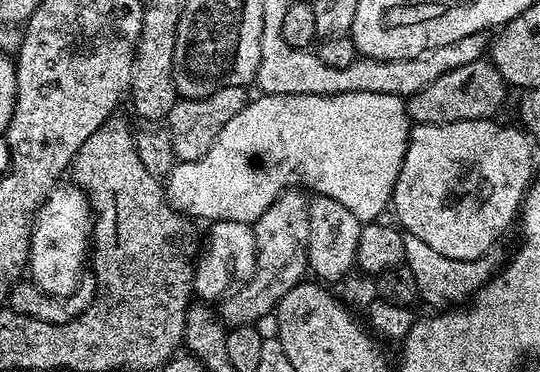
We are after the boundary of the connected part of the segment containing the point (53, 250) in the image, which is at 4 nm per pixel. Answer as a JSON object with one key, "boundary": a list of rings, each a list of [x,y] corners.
{"boundary":[[[71,182],[61,183],[53,189],[48,201],[40,207],[32,225],[27,267],[32,268],[31,283],[44,295],[71,296],[76,291],[76,281],[90,260],[92,217],[88,197]]]}

